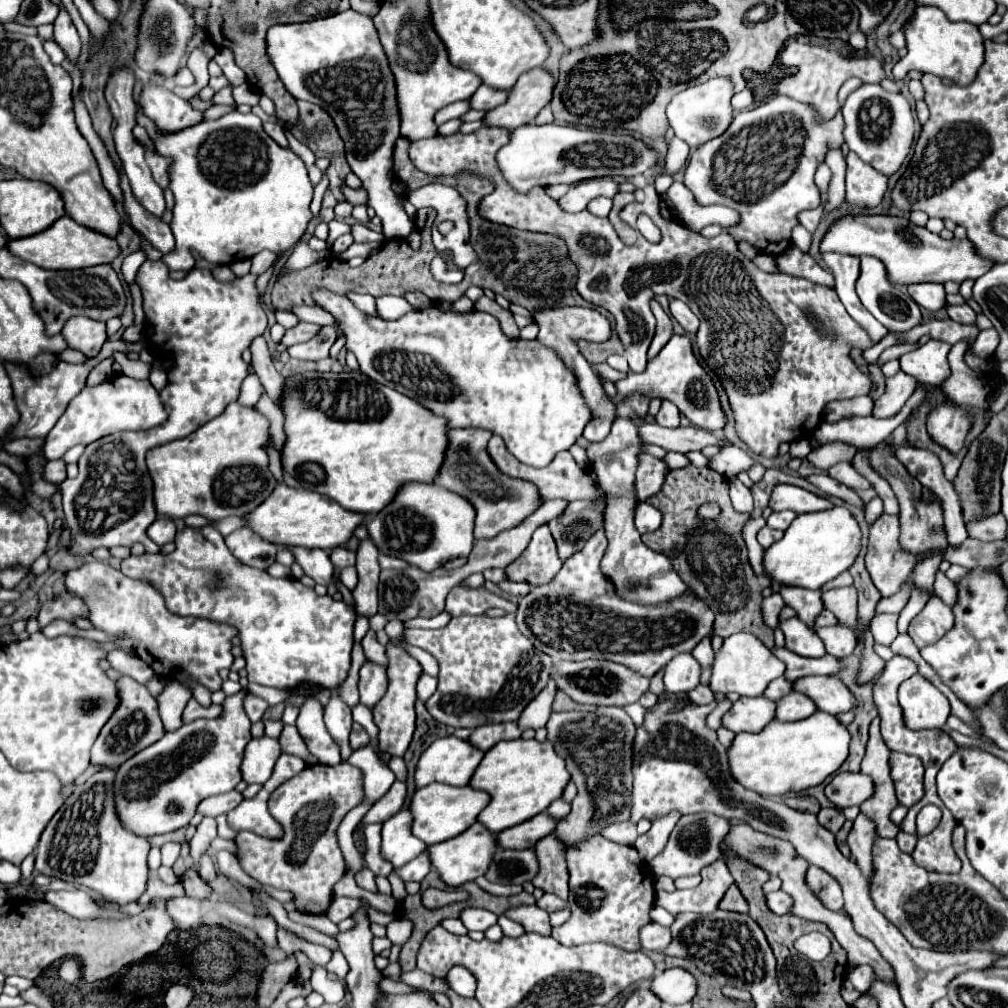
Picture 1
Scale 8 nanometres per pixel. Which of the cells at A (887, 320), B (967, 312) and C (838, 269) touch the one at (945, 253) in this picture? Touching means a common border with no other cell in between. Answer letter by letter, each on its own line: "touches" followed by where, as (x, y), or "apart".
A: touches (884, 267)
B: apart
C: touches (840, 253)

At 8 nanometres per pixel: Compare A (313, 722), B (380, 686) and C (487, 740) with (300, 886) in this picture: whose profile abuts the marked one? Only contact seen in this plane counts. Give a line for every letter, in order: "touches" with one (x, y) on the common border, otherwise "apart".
A: touches (329, 765)
B: apart
C: apart

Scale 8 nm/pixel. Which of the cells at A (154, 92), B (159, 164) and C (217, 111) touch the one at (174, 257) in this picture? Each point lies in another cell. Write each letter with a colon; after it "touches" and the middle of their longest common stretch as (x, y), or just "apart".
A: touches (166, 130)
B: touches (169, 165)
C: touches (220, 116)

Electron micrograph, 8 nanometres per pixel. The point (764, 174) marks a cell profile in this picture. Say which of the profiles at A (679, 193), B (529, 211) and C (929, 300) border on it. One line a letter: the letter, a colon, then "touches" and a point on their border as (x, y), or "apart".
A: touches (713, 204)
B: touches (731, 235)
C: apart

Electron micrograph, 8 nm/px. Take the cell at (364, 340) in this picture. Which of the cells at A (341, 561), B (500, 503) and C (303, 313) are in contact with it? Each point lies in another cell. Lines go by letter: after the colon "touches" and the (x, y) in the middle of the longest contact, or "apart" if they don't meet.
A: apart
B: touches (474, 427)
C: touches (328, 313)

